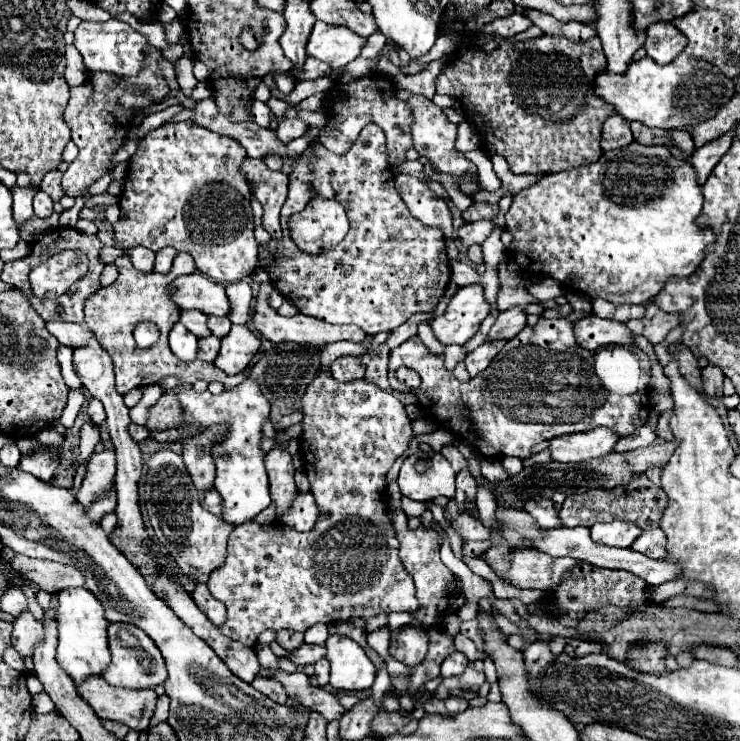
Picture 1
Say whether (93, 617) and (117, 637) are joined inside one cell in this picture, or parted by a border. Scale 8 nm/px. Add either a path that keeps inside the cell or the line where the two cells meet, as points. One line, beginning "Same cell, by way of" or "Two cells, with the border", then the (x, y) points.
Two cells, with the border (102, 675), (106, 671), (106, 668), (109, 666), (109, 663), (111, 662), (111, 652), (108, 644), (107, 633), (108, 626), (111, 623)

